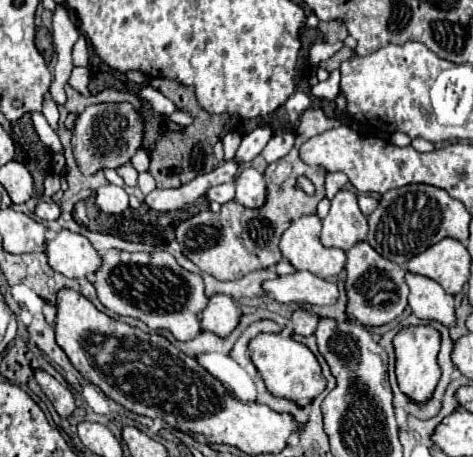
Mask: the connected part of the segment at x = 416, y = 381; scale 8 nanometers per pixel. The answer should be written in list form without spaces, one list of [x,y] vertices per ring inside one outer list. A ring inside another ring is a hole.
[[[430,325],[406,327],[396,335],[394,349],[396,349],[396,377],[400,389],[414,401],[426,401],[440,379],[440,367],[436,363],[440,351],[440,333]]]

